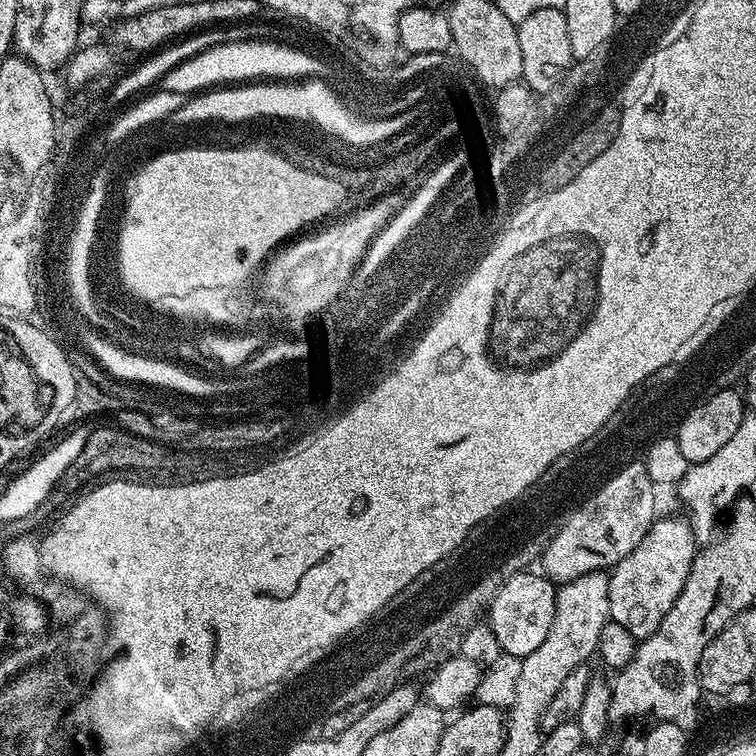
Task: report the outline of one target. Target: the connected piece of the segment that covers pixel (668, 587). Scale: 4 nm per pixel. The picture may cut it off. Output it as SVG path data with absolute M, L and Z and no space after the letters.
M661 515L650 526L646 538L642 538L642 542L638 542L638 546L611 569L608 580L610 620L620 623L637 641L654 634L666 614L670 614L674 602L678 602L678 594L682 594L686 586L697 554L698 541L687 519L683 515Z

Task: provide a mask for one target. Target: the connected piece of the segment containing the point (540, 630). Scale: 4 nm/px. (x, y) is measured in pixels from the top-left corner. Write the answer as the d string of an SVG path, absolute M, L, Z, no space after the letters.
M525 570L505 579L505 584L491 597L491 607L486 613L486 623L492 628L501 653L505 657L523 658L534 654L542 642L546 642L546 633L550 631L550 622L554 622L556 613L557 585L539 571Z

